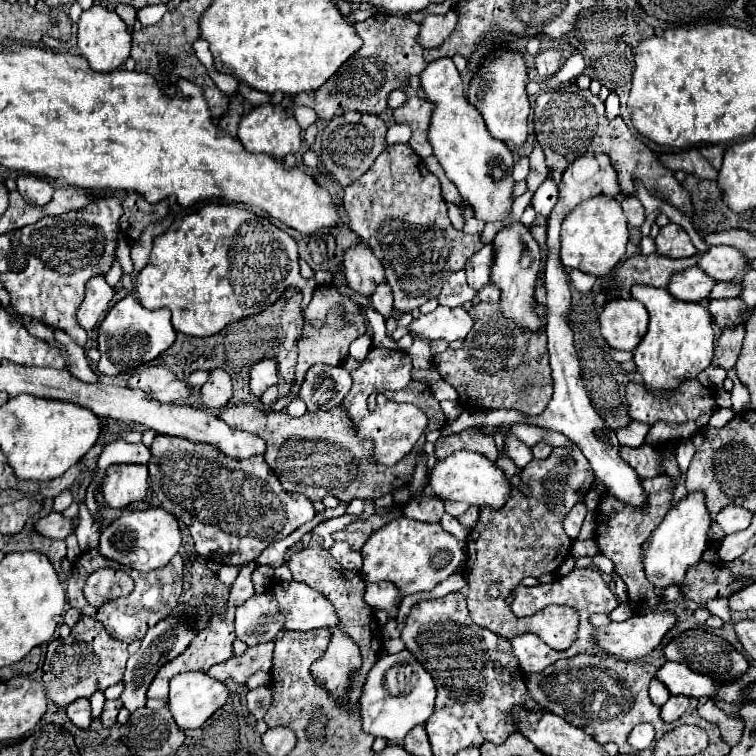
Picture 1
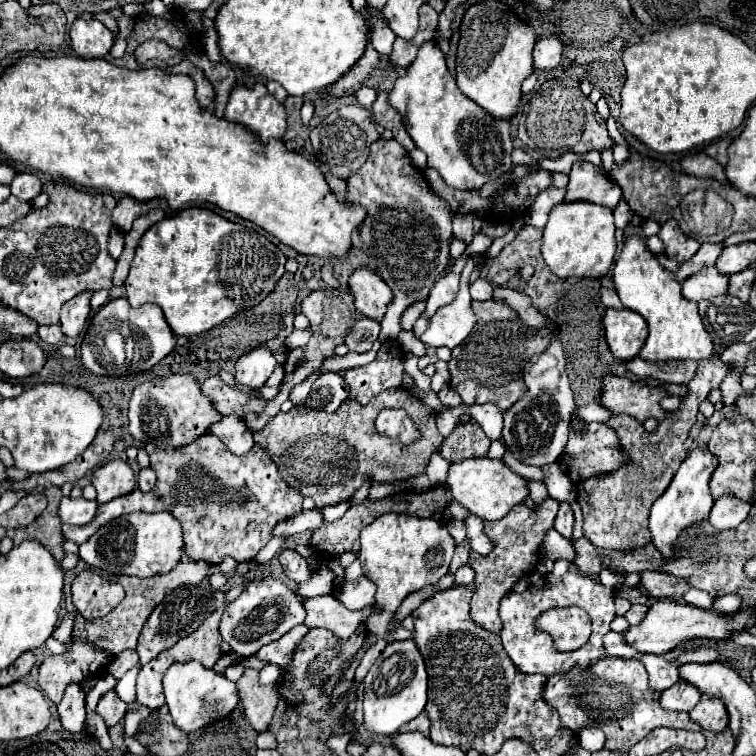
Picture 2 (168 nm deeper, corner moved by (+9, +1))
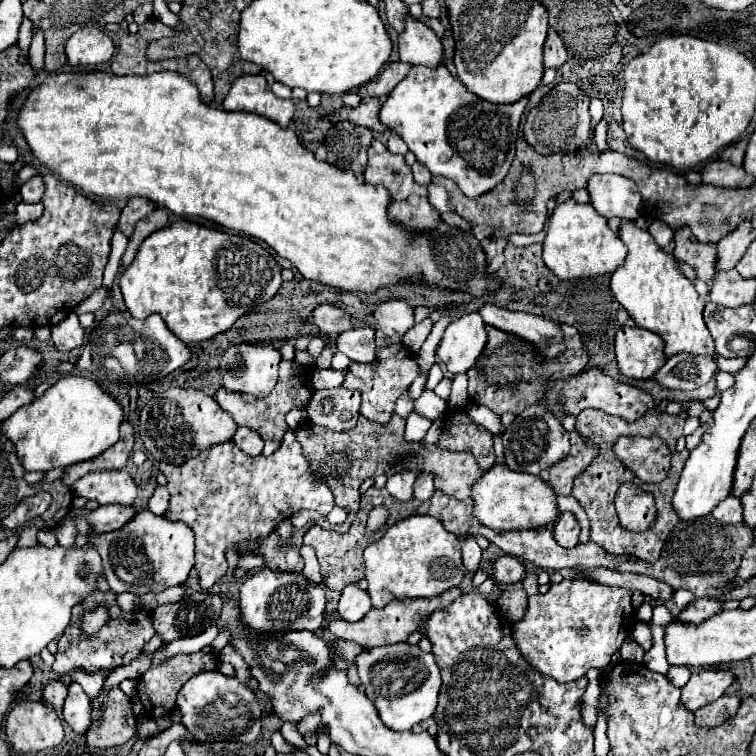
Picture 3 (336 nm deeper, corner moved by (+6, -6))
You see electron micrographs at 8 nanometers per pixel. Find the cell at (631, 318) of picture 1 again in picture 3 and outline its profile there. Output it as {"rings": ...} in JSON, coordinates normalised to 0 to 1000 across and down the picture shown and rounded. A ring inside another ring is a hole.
{"rings":[[[821,433],[813,443],[819,491],[835,501],[861,501],[880,480],[877,448],[848,433]]]}

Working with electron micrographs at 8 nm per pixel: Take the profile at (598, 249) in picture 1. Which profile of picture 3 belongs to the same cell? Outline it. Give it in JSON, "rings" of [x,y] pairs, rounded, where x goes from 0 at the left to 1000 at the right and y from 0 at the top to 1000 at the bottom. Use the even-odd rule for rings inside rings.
{"rings":[[[753,263],[734,274],[718,319],[718,345],[741,370],[811,361],[827,345],[827,337],[829,327],[819,311],[806,303],[803,290],[795,287],[779,269],[761,269]]]}

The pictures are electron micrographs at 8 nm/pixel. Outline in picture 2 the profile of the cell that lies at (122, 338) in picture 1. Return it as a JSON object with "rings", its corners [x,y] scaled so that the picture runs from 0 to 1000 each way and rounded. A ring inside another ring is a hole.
{"rings":[[[156,394],[135,405],[119,423],[108,452],[108,481],[124,495],[180,495],[198,489],[217,471],[222,471],[233,458],[233,444],[222,434],[212,405],[190,402],[185,407],[175,407],[167,394]]]}

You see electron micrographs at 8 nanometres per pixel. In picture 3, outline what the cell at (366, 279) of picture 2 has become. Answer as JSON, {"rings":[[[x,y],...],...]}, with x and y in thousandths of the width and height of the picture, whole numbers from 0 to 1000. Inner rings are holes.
{"rings":[[[517,396],[517,398],[507,398],[501,403],[496,403],[493,419],[499,425],[496,430],[496,454],[499,459],[512,459],[520,454],[530,454],[533,440],[546,433],[546,406],[538,403],[533,396]]]}

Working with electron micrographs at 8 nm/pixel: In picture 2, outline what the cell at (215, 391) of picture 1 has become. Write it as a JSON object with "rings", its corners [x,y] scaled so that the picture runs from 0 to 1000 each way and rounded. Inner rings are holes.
{"rings":[[[302,508],[267,511],[267,521],[272,521],[275,526],[283,529],[286,542],[294,545],[294,550],[304,550],[304,548],[325,550],[328,545],[344,548],[344,545],[349,545],[349,537],[352,537],[352,529],[344,521],[320,519]]]}

